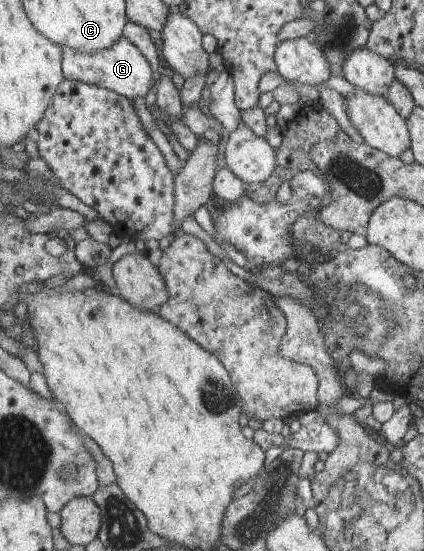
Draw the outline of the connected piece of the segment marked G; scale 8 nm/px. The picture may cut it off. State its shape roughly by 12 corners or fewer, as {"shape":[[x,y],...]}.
{"shape":[[126,35],[87,53],[63,47],[68,80],[132,101],[154,84],[150,61]]}

